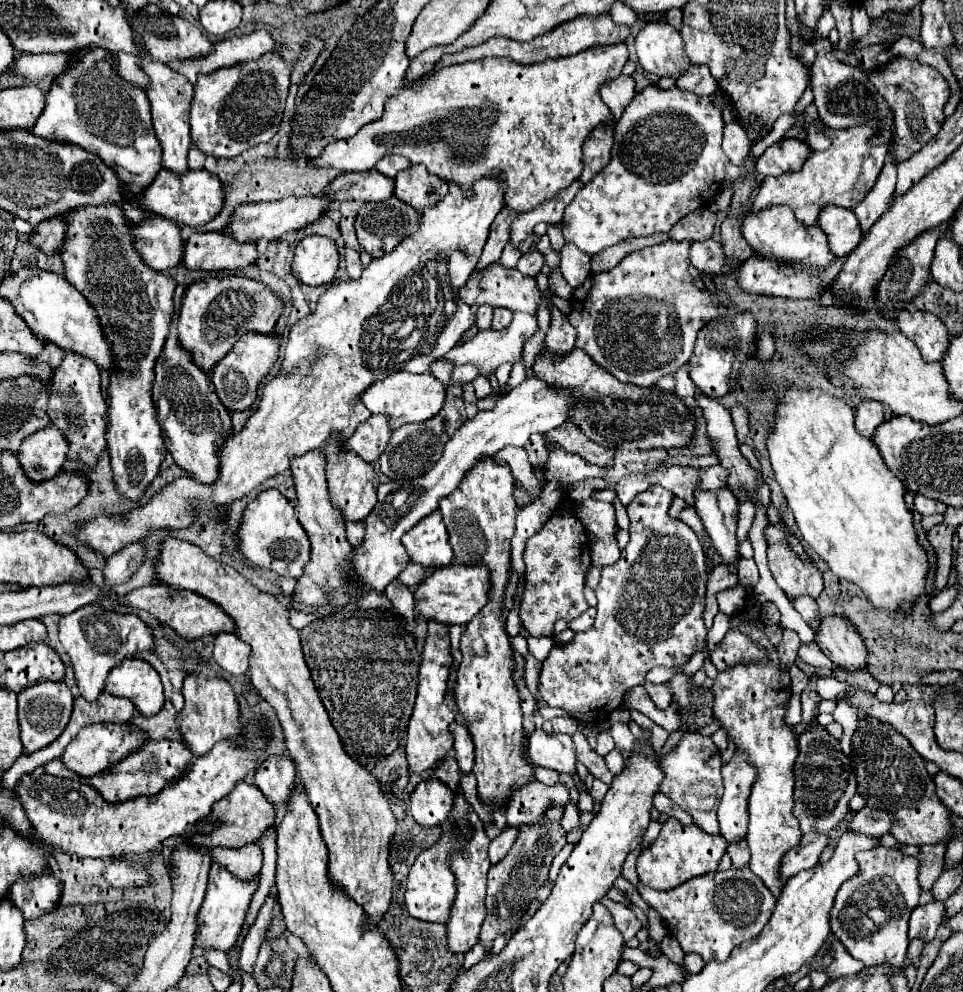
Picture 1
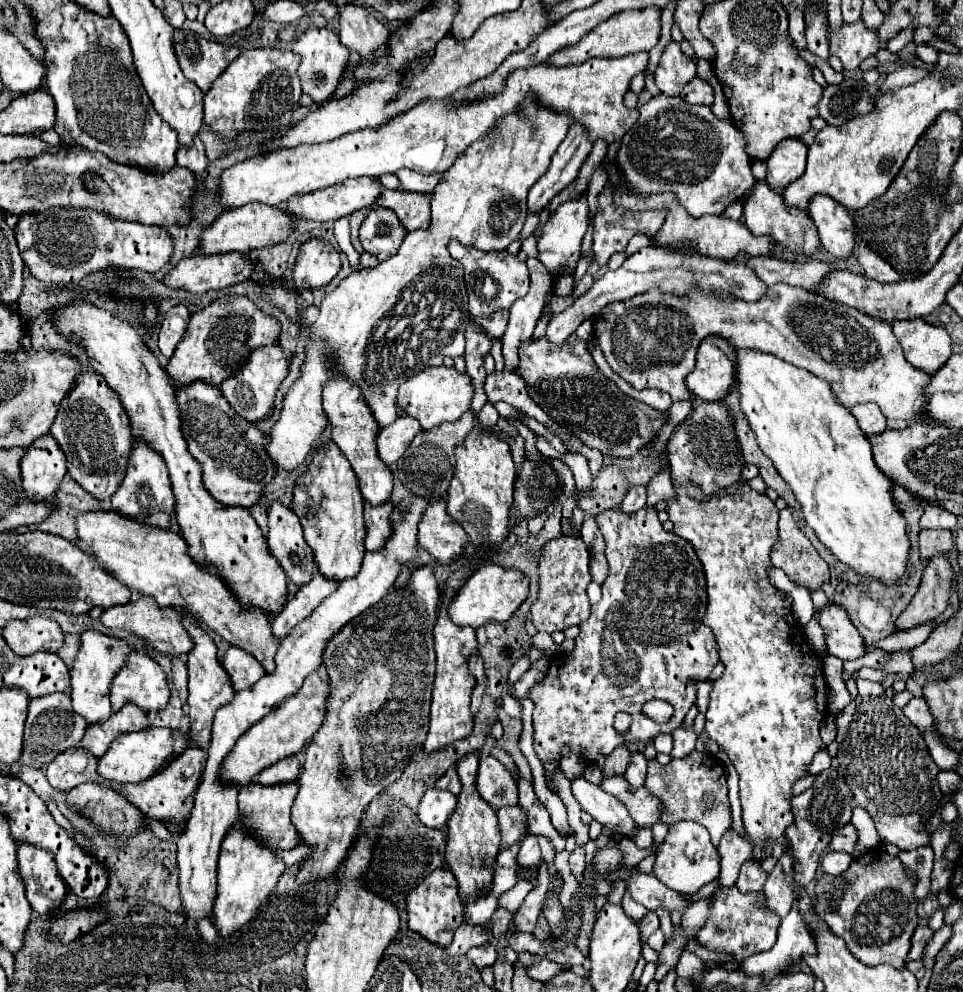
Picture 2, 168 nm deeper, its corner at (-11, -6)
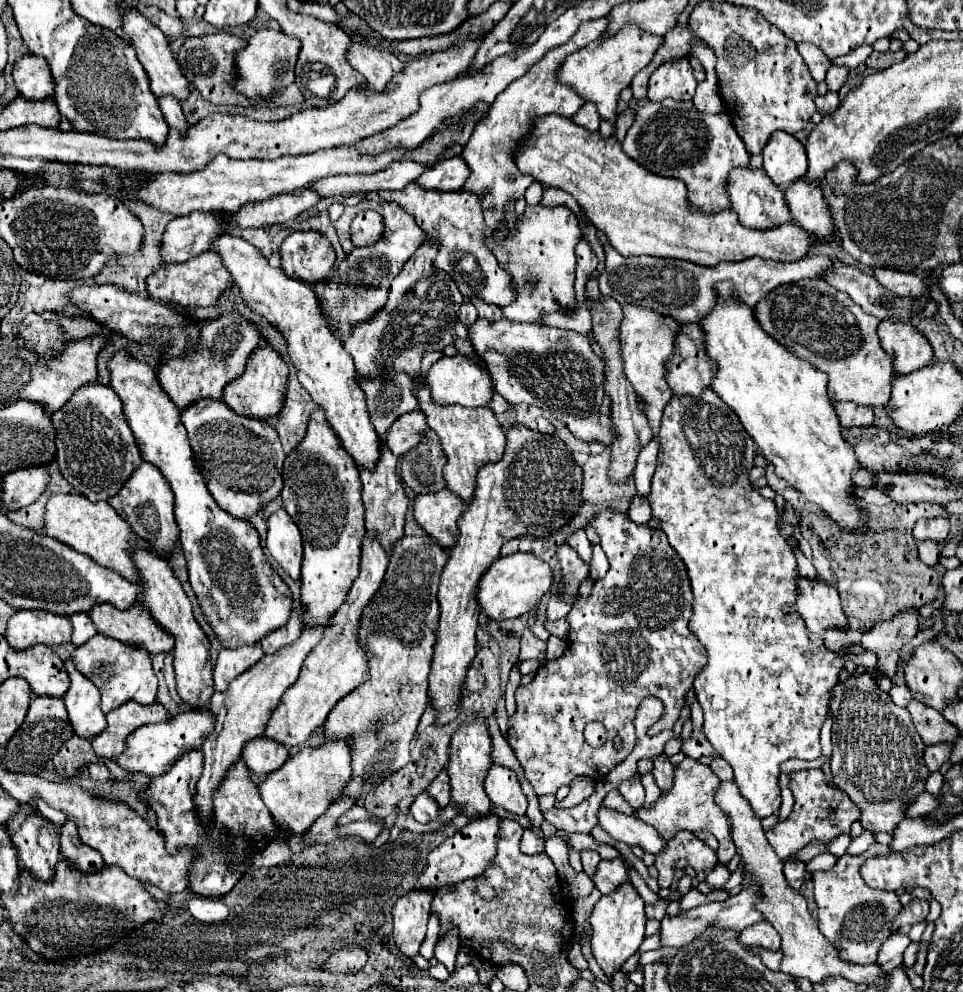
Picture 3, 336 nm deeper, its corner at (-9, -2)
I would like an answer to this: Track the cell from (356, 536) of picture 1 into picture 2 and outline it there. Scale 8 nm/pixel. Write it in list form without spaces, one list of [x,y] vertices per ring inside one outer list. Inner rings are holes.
[[[385,502],[383,506],[365,506],[365,526],[367,526],[367,536],[365,536],[365,548],[367,550],[381,550],[383,542],[391,534],[389,526],[389,512],[393,510],[391,502]]]

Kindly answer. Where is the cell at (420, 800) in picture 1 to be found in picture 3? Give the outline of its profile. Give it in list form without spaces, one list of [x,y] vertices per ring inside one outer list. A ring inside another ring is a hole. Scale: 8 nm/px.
[[[423,792],[423,794],[419,794],[417,798],[415,798],[415,802],[413,802],[413,806],[409,808],[409,812],[413,812],[413,818],[417,820],[417,822],[431,822],[431,820],[435,820],[437,818],[437,814],[439,814],[439,806],[433,802],[433,798],[429,798],[429,794],[427,792]]]

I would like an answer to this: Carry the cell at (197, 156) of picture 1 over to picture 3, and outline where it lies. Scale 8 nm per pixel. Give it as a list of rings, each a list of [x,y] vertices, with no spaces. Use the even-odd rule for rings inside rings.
[[[167,96],[159,98],[159,106],[161,106],[163,118],[169,124],[169,128],[177,128],[177,130],[183,130],[183,132],[185,132],[185,128],[189,128],[189,124],[185,122],[183,110],[181,110],[181,106],[177,104],[177,100],[173,96],[171,98],[167,98]]]

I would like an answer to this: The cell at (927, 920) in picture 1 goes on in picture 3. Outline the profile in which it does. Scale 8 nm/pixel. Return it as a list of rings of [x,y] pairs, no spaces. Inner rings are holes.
[[[893,934],[887,938],[887,942],[879,948],[879,954],[877,954],[877,964],[885,970],[885,972],[891,972],[893,968],[901,966],[903,964],[903,950],[911,944],[909,936],[905,934]]]

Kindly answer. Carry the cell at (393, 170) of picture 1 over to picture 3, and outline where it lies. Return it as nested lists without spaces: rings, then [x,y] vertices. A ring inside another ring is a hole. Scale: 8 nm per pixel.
[[[457,156],[451,160],[439,162],[433,170],[427,170],[425,174],[421,174],[417,182],[421,182],[421,186],[431,190],[461,190],[469,174],[471,170],[467,162],[461,156]]]

